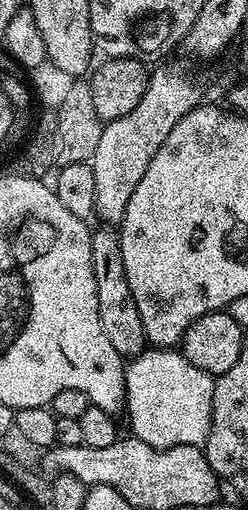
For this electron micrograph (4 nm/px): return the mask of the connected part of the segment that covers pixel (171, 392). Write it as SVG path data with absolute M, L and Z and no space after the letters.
M147 349L140 355L135 355L126 363L126 406L124 416L130 422L133 438L144 441L153 447L202 447L205 444L208 433L210 432L210 418L212 417L212 393L214 392L215 376L209 375L204 369L196 369L192 361L188 361L182 356L178 349Z

